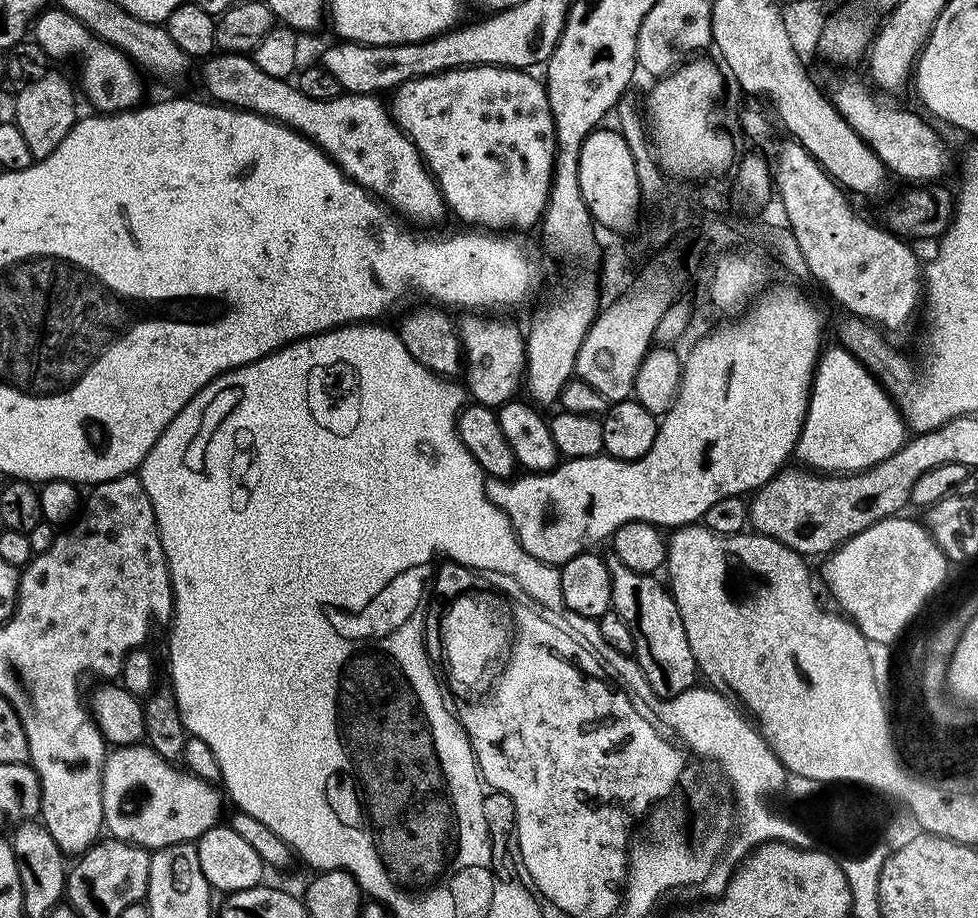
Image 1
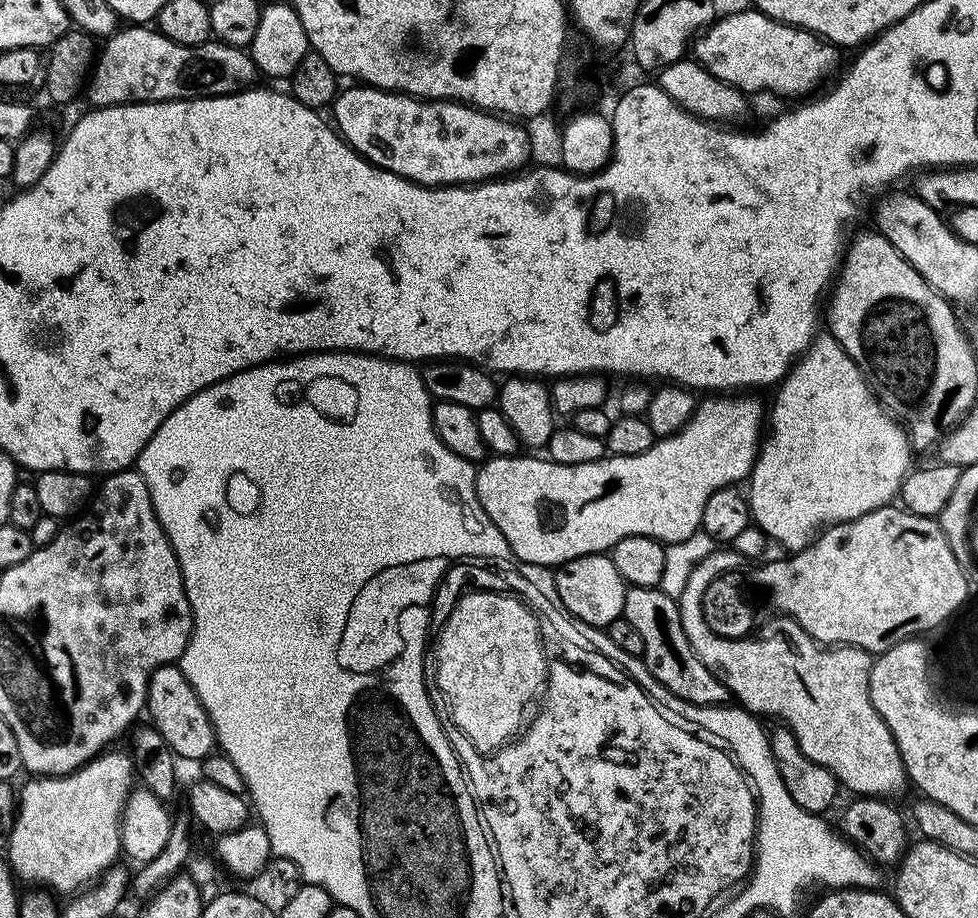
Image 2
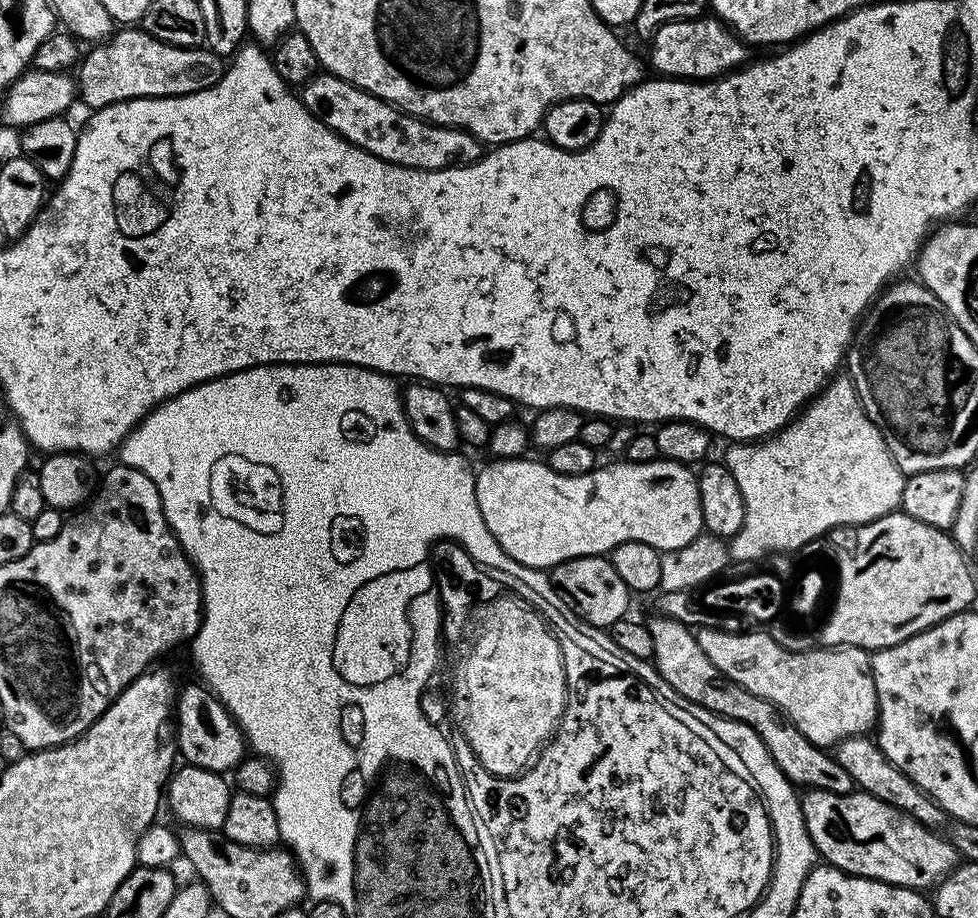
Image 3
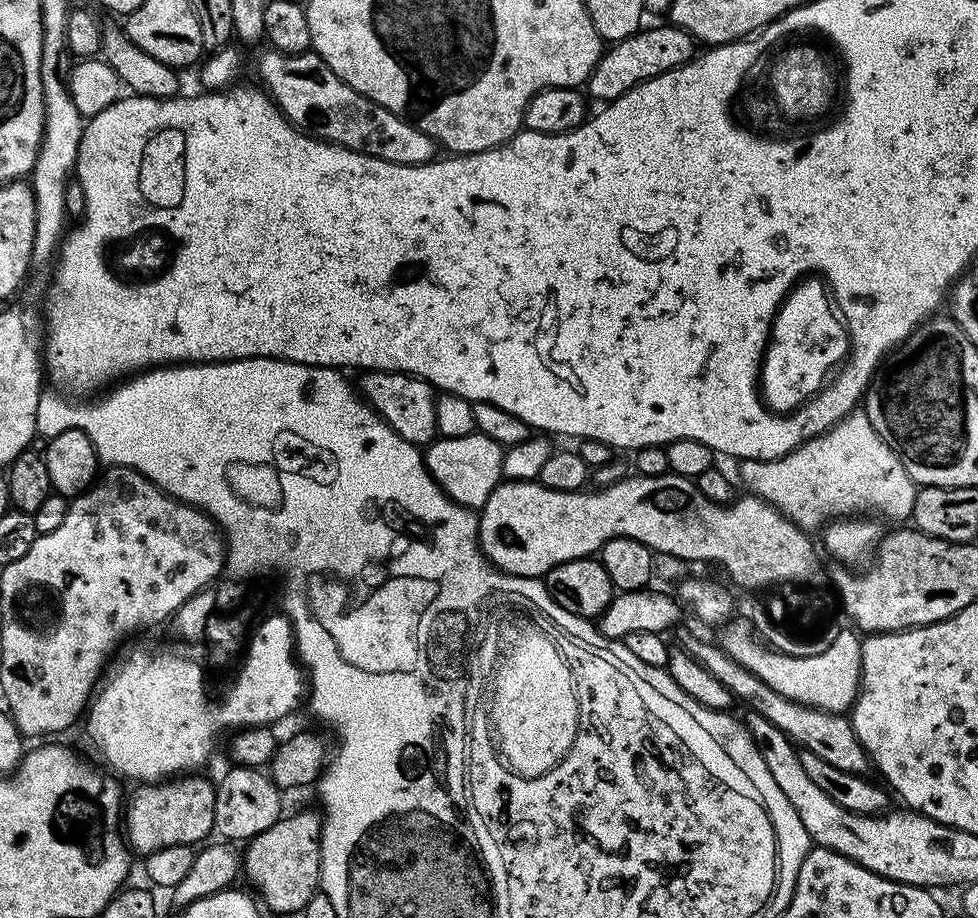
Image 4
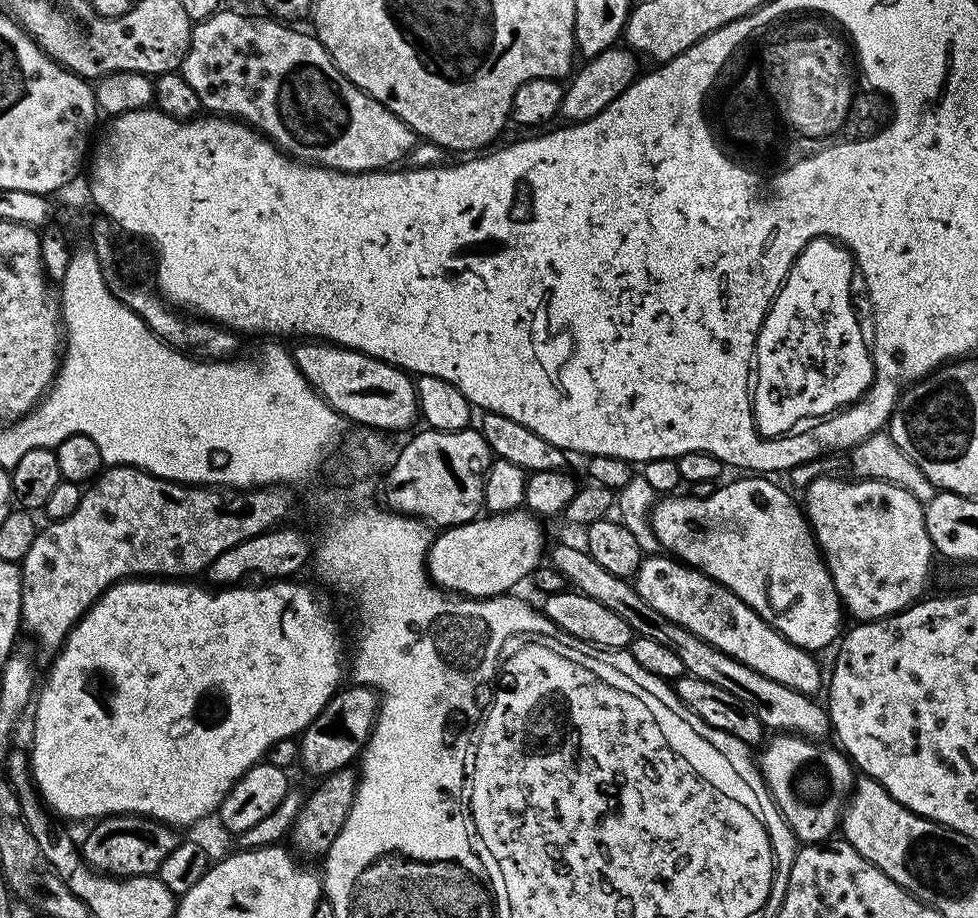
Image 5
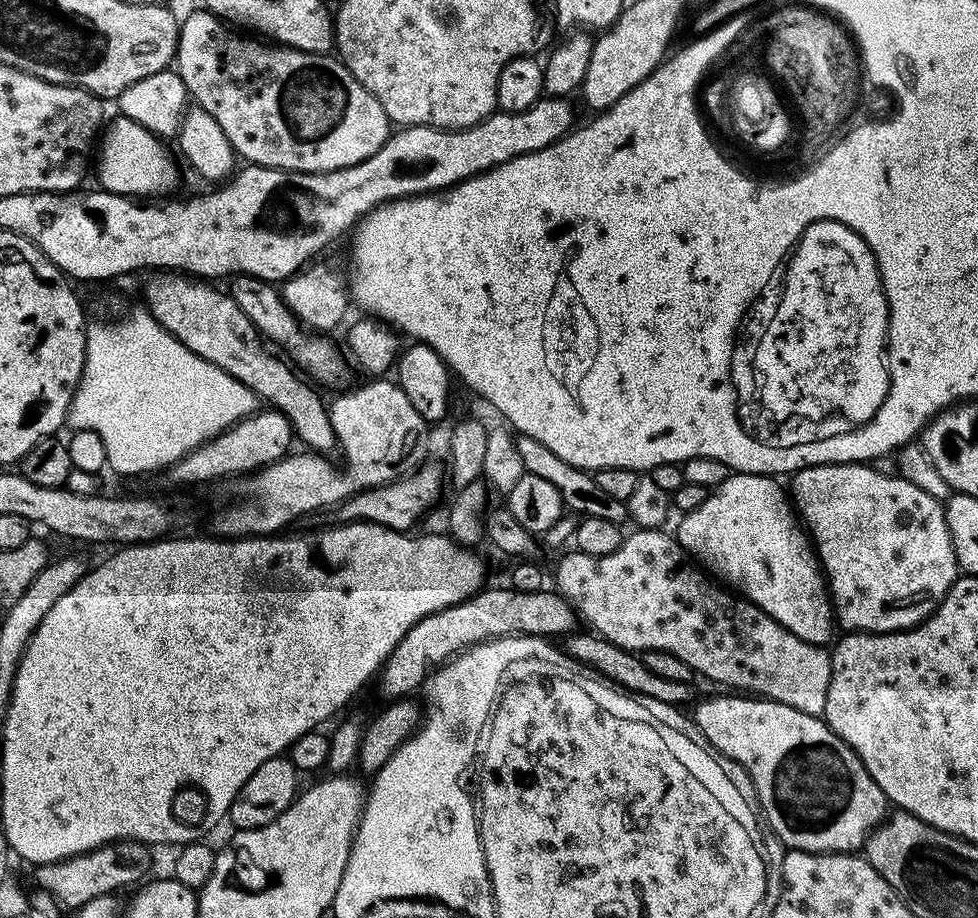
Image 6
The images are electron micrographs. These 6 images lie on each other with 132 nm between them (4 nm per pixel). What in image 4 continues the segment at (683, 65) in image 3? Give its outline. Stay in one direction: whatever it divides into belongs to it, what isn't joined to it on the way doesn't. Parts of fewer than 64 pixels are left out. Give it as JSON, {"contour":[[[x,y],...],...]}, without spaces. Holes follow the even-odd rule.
{"contour":[[[667,26],[668,28],[641,27],[639,32],[624,40],[615,41],[600,57],[598,66],[594,66],[586,81],[586,92],[599,102],[617,100],[623,92],[629,92],[636,84],[646,82],[650,78],[658,78],[658,74],[666,74],[670,70],[680,68],[688,63],[694,55],[694,41],[684,28]]]}

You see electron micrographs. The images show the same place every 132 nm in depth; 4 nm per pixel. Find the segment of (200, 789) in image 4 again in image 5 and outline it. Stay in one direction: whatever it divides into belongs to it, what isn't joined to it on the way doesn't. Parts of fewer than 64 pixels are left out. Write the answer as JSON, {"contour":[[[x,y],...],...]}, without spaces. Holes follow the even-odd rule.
{"contour":[[[105,816],[93,823],[92,828],[82,840],[82,855],[84,861],[91,868],[98,872],[103,872],[106,876],[123,878],[126,876],[151,876],[159,873],[162,862],[170,858],[170,854],[182,843],[177,829],[170,828],[166,824],[160,824],[156,820],[149,820],[147,816]]]}

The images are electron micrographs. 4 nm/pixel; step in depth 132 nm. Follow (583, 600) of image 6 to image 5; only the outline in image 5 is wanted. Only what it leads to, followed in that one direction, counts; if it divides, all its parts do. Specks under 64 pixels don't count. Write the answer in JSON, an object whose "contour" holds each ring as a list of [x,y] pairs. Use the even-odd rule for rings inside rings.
{"contour":[[[668,554],[649,555],[643,562],[641,562],[640,568],[634,577],[634,583],[640,597],[646,602],[650,602],[650,606],[654,606],[654,610],[658,610],[658,614],[662,614],[666,618],[670,618],[670,622],[678,622],[678,626],[682,626],[686,630],[690,630],[690,634],[698,634],[698,638],[702,638],[706,642],[710,642],[710,646],[714,646],[718,650],[722,650],[727,654],[727,656],[734,657],[735,660],[742,662],[746,666],[750,666],[750,670],[758,670],[758,674],[766,674],[766,678],[774,678],[774,682],[782,682],[782,686],[790,686],[794,690],[798,690],[807,696],[816,694],[816,691],[818,691],[819,688],[821,691],[822,680],[820,684],[820,664],[816,661],[817,657],[806,648],[794,646],[794,642],[790,642],[783,636],[783,634],[770,627],[770,625],[768,625],[768,623],[766,623],[766,621],[761,618],[750,605],[746,602],[742,602],[742,598],[738,598],[734,595],[729,588],[724,588],[717,580],[710,579],[706,573],[699,572],[697,568],[691,567]]]}

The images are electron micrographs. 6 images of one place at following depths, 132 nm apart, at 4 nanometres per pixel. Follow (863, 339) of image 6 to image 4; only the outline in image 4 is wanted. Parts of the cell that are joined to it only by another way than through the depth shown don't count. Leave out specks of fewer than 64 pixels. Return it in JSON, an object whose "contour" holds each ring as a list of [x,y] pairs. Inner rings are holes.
{"contour":[[[816,268],[800,270],[788,288],[780,294],[766,326],[766,334],[760,350],[760,384],[758,384],[758,404],[770,418],[792,418],[802,412],[808,404],[820,398],[826,390],[836,386],[836,380],[854,360],[854,328],[848,318],[834,284],[830,278]]]}

